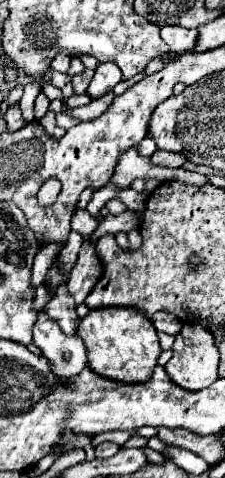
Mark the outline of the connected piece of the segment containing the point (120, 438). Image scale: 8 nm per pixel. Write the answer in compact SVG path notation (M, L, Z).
M115 431L115 433L101 433L99 437L93 437L91 445L99 445L103 441L115 441L117 445L123 445L133 433L123 433L123 431Z

